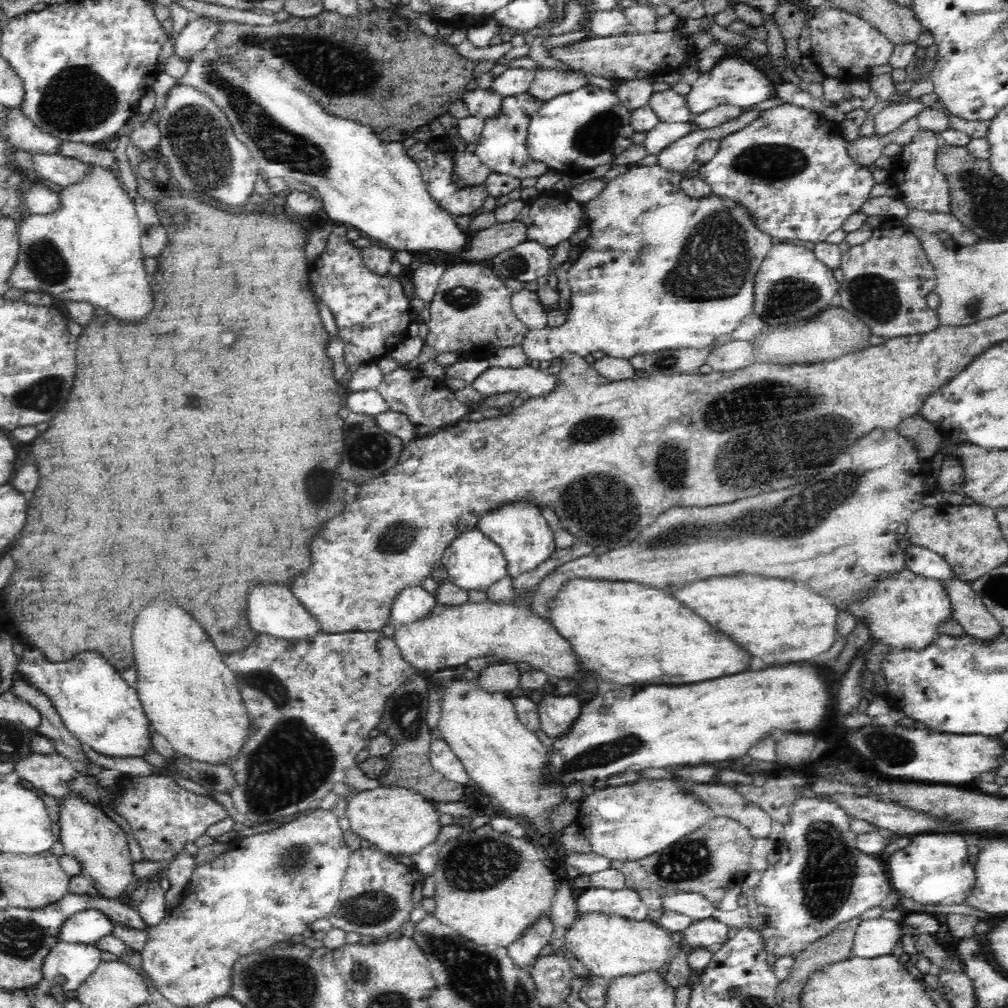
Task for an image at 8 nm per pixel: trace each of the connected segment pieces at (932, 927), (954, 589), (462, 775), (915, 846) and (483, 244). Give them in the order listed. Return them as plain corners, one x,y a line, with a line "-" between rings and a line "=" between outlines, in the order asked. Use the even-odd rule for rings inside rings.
925,910
908,912
900,923
902,924
900,942
906,951
905,959
920,954
914,943
914,932
926,932
934,935
940,929
938,918
934,918
932,913
926,914
=
957,577
946,578
942,585
951,604
952,618
966,633
980,639
991,639
1003,632
1003,626
988,612
970,582
=
444,739
431,740
428,756
433,770
438,771
440,776
446,780
469,786
468,771
=
921,832
910,836
910,843
888,856
885,861
890,887
901,898
927,904
963,904
963,898
974,884
973,864
968,861
968,844
958,832
=
497,222
489,228
476,231
467,247
454,255
470,263
488,263
494,256
526,242
525,226
519,222

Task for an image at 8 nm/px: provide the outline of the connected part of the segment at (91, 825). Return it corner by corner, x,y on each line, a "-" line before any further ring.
82,790
70,791
59,798
60,819
58,839
65,848
66,856
72,856
80,864
80,874
106,898
121,898
122,892
134,881
132,859
126,832
112,820
104,808
86,799

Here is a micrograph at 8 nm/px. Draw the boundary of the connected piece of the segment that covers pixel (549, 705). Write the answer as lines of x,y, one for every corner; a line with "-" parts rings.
550,693
536,707
540,716
539,728
552,738
572,726
581,705
572,693

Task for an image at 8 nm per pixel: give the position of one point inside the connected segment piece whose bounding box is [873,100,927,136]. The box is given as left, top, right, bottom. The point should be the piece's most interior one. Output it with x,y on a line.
893,116

